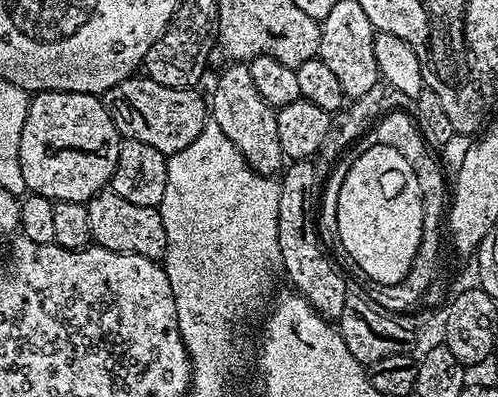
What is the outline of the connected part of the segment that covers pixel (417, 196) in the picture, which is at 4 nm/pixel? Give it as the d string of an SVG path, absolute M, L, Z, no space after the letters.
M369 145L369 150L364 150L352 163L348 166L348 171L344 174L344 179L340 182L340 191L336 194L336 234L344 241L344 250L352 257L352 262L369 278L370 281L376 282L377 287L381 286L399 286L400 281L407 276L410 268L414 264L414 256L418 252L418 244L422 240L422 232L424 231L424 195L420 193L418 188L418 180L414 176L414 168L410 168L410 164L406 164L406 160L395 149L389 146Z

